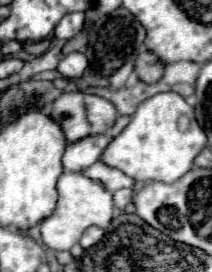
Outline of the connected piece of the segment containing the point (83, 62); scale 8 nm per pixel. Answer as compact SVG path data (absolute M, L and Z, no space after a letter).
M70 53L66 55L60 65L58 65L58 71L66 77L66 79L80 79L84 75L88 67L88 59L82 55L82 53Z

